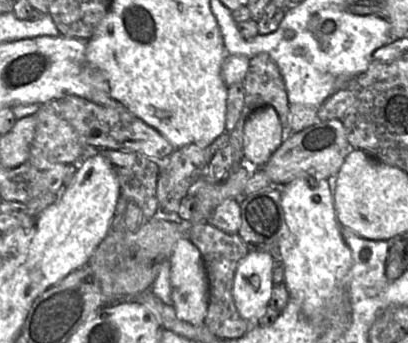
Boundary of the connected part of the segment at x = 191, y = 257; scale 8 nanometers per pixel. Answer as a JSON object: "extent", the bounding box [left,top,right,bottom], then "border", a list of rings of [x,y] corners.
{"extent":[169,238,209,324],"border":[[[187,238],[180,239],[169,258],[171,267],[171,298],[177,316],[190,324],[204,323],[209,302],[209,282],[202,255]]]}

